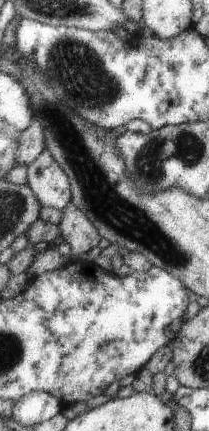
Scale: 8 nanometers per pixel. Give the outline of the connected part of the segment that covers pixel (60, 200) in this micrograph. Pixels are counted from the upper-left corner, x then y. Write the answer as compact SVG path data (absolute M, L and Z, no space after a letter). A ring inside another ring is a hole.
M46 148L27 166L26 185L40 206L63 210L71 203L69 178Z

